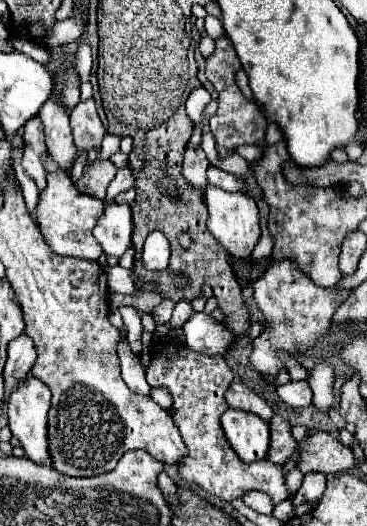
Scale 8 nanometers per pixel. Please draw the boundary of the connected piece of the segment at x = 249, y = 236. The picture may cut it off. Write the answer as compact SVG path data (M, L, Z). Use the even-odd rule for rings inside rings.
M209 185L207 195L205 195L205 203L207 203L207 209L209 209L209 219L207 219L209 233L221 243L221 247L229 255L239 257L239 259L249 257L253 247L257 245L259 237L261 237L259 209L257 209L255 201L245 193L229 193L229 191L223 191L219 187Z

